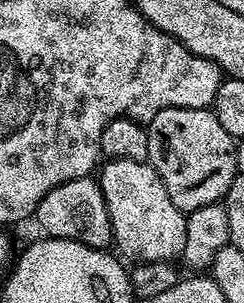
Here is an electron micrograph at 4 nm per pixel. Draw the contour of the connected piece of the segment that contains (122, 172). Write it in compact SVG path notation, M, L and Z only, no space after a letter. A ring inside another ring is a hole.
M109 159L106 164L105 168L100 168L99 182L111 221L113 243L118 247L116 250L126 260L133 259L134 264L180 260L183 244L187 242L186 212L179 210L175 201L171 201L159 173L155 173L147 161Z

